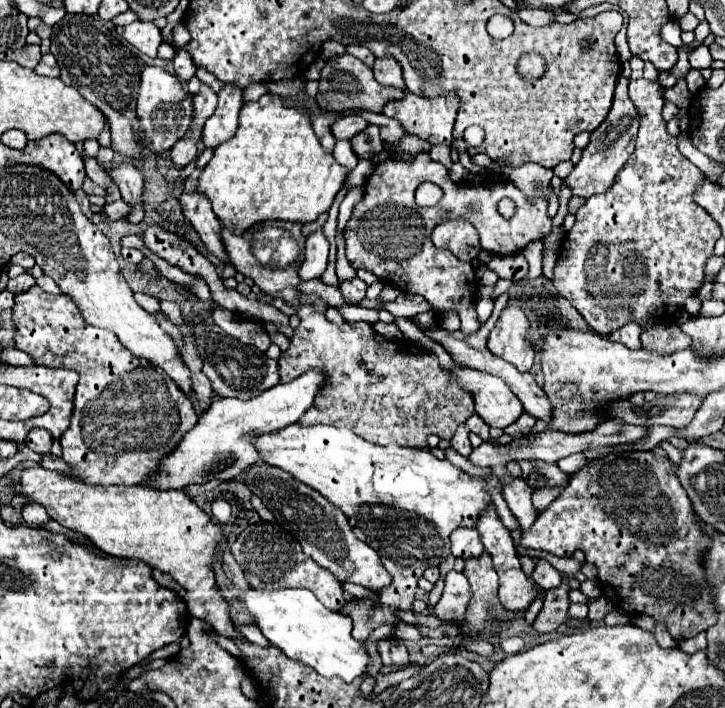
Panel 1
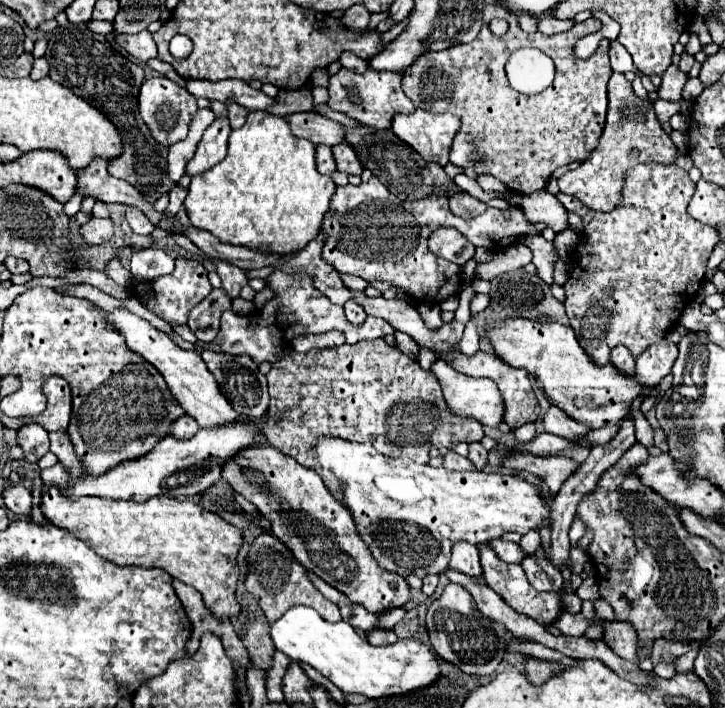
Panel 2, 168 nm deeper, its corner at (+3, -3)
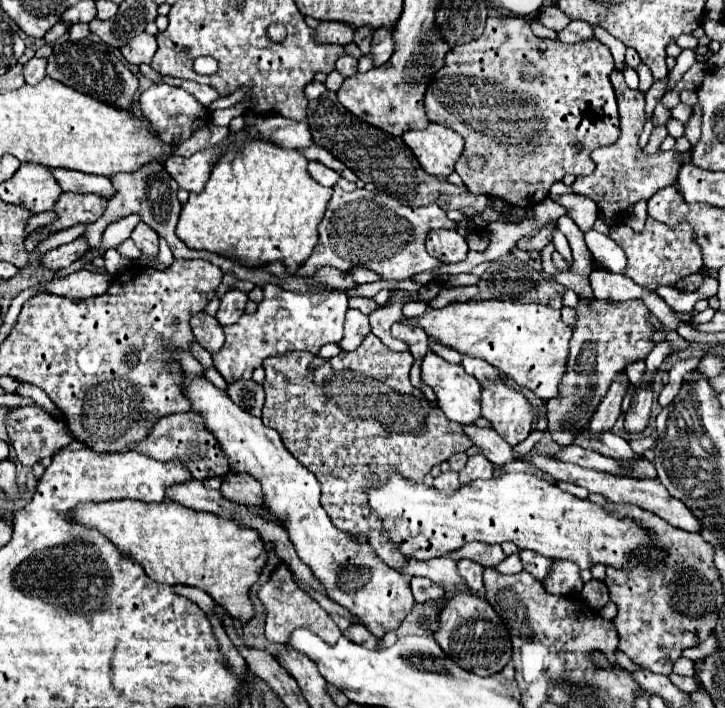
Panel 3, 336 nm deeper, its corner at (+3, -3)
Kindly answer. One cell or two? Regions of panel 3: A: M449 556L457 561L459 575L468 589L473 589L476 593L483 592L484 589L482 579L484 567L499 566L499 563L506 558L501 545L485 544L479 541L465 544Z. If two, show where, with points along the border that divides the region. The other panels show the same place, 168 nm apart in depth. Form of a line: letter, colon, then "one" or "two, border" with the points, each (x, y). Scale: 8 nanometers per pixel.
A: two, border (457, 561), (466, 557), (484, 566)

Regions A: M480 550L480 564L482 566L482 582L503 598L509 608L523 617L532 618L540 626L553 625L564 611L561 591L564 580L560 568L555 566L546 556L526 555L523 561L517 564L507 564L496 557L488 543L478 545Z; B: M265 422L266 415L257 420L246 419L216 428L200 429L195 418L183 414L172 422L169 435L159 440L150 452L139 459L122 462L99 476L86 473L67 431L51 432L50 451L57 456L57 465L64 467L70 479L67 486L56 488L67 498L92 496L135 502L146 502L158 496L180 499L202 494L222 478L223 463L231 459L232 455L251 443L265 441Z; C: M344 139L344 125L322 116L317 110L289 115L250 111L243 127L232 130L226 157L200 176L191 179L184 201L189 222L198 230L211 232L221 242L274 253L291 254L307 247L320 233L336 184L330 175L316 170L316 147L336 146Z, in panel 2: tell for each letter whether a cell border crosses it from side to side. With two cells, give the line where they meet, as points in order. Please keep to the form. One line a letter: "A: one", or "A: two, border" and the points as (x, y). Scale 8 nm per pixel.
A: two, border (520, 562), (520, 566), (528, 581), (535, 588), (560, 592)
B: two, border (200, 429), (190, 438), (175, 438), (169, 435)
C: two, border (284, 115), (290, 131), (295, 136), (307, 139), (316, 146)

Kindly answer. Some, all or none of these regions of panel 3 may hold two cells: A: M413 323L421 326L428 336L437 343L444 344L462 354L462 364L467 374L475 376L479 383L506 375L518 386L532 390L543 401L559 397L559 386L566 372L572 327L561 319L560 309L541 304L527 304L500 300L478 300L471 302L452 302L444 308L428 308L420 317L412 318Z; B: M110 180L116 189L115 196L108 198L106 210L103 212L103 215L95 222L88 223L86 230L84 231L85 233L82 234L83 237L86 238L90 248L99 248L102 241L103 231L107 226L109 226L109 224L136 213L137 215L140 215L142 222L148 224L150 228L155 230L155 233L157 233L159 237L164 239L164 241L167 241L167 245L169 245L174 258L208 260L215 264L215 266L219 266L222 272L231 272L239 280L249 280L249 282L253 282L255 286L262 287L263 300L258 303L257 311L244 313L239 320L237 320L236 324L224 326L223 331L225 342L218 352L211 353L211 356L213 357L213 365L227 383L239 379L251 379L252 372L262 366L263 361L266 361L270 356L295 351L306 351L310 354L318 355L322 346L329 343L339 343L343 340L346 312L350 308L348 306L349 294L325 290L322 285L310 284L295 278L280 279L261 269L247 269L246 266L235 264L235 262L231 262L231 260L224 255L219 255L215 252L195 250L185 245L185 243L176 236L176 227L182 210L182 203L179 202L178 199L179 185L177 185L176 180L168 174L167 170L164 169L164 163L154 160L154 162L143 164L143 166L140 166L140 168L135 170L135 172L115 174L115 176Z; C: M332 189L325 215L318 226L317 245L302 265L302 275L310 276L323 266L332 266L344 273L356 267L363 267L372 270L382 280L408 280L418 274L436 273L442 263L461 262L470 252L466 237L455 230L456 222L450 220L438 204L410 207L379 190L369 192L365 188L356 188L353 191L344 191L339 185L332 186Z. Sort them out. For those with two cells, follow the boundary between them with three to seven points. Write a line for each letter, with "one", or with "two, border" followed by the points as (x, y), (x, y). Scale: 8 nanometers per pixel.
A: two, border (462, 355), (467, 354), (480, 357), (488, 361), (501, 373)
B: two, border (262, 287), (267, 281), (272, 281), (291, 290), (324, 290)
C: two, border (454, 229), (434, 228), (425, 236), (426, 251), (441, 263)

